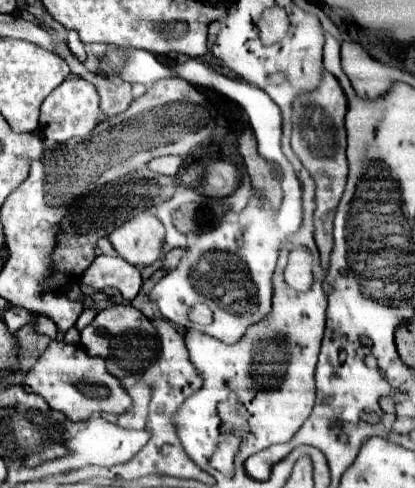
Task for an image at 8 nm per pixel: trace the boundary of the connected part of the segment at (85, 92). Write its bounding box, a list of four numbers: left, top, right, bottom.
[40,79,100,143]

